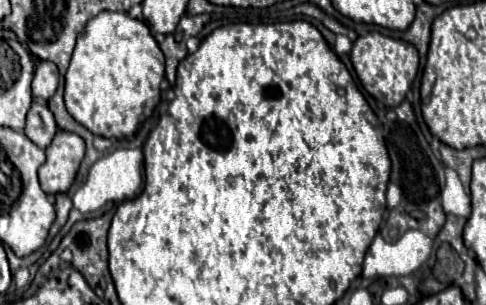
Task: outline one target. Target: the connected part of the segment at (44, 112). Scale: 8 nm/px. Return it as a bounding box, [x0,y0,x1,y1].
[26,104,56,148]

